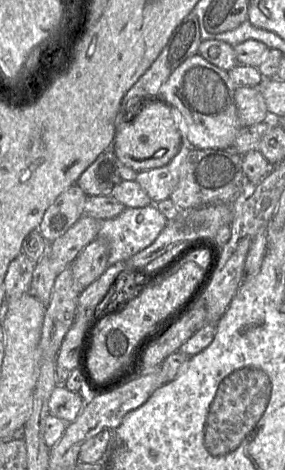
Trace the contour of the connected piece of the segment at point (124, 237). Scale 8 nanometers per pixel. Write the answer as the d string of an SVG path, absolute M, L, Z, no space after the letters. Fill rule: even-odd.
M153 203L145 207L125 207L118 216L100 221L98 238L108 244L108 266L125 262L148 247L166 224L166 217Z

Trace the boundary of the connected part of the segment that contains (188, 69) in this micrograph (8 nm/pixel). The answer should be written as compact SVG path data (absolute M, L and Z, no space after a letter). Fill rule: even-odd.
M200 54L187 58L162 84L159 93L171 103L174 120L182 136L182 145L198 149L234 149L234 142L242 128L235 104L236 85L225 71L207 61Z

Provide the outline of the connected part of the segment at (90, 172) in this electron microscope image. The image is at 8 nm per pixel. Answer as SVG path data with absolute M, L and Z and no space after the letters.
M111 147L100 153L83 171L76 184L87 196L110 195L112 189L122 181L116 156Z

